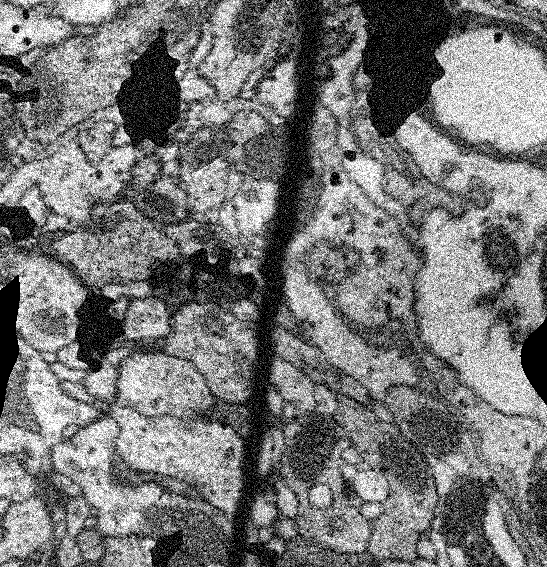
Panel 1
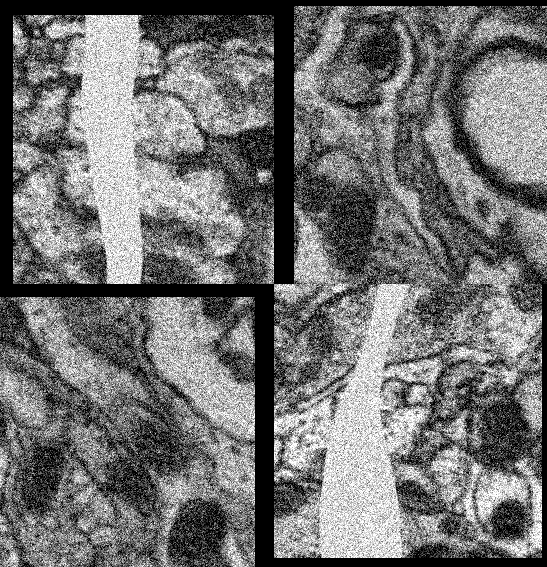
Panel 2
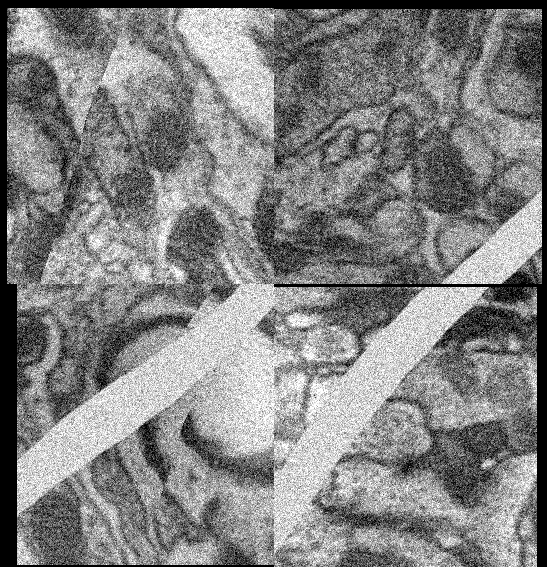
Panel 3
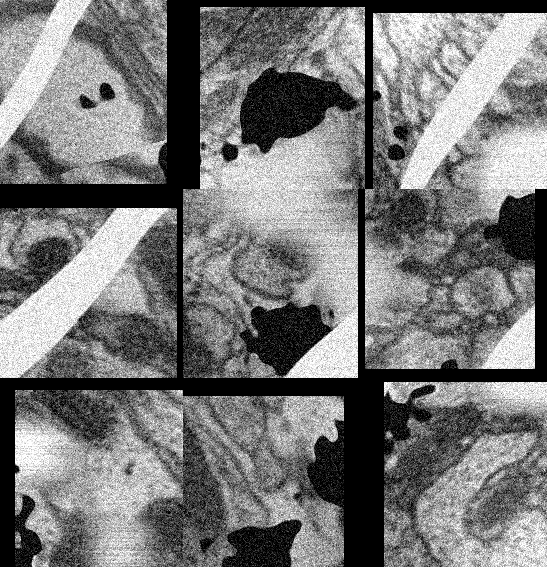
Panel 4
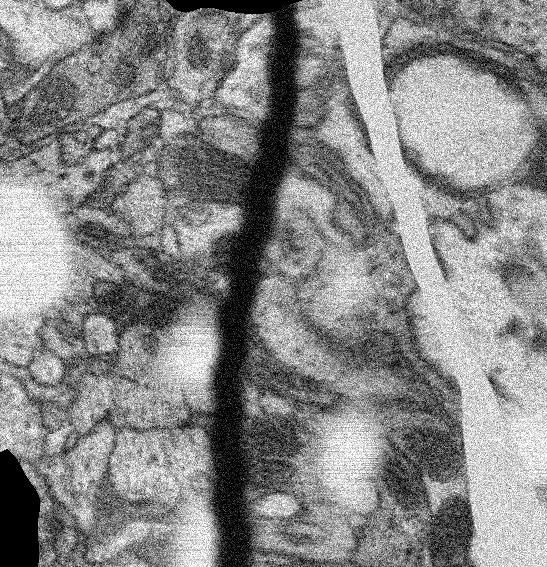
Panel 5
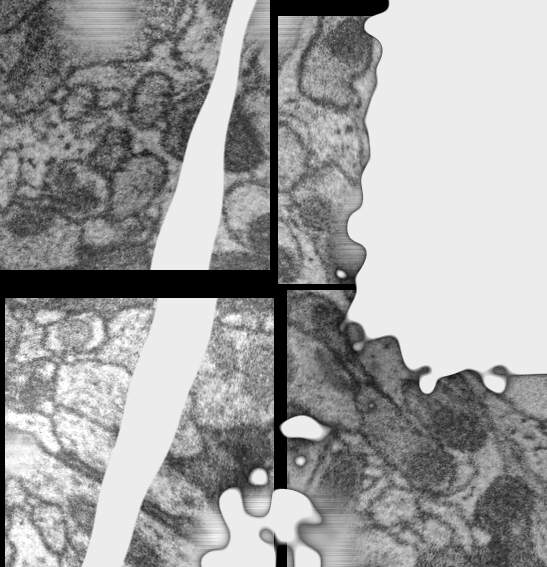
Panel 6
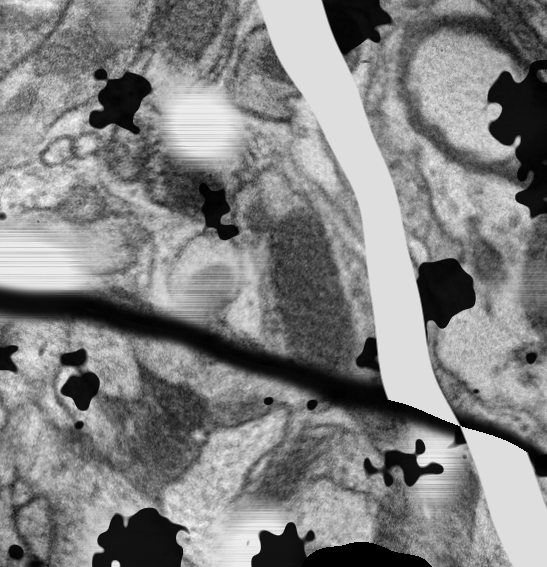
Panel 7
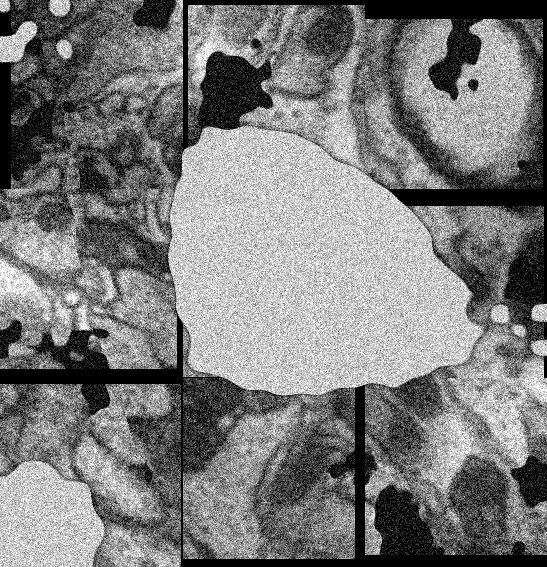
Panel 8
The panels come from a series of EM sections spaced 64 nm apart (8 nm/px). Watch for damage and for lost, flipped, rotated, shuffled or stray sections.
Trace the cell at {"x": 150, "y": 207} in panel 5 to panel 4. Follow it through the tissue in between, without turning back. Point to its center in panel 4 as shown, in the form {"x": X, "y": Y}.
{"x": 457, "y": 207}

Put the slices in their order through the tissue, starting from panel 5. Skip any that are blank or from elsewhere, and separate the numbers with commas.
5, 1, 2, 3, 6, 8, 7, 4

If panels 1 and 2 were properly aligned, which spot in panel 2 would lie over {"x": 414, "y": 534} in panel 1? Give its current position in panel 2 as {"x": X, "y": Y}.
{"x": 140, "y": 557}

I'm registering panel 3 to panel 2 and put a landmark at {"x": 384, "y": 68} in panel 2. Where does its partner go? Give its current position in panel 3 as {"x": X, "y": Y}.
{"x": 32, "y": 353}

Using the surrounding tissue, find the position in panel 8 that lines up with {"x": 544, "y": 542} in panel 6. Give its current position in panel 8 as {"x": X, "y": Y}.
{"x": 517, "y": 528}

